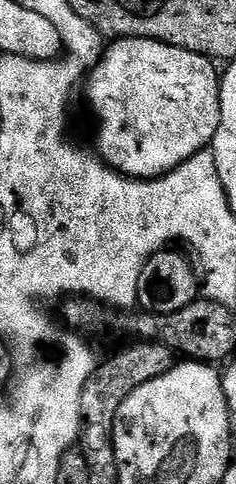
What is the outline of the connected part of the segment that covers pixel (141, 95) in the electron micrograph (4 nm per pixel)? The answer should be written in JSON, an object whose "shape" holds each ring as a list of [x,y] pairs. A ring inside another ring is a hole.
{"shape":[[[117,39],[105,50],[86,79],[88,103],[100,122],[95,150],[114,171],[130,179],[158,179],[205,150],[220,120],[220,75],[217,64],[198,53],[149,39]]]}

